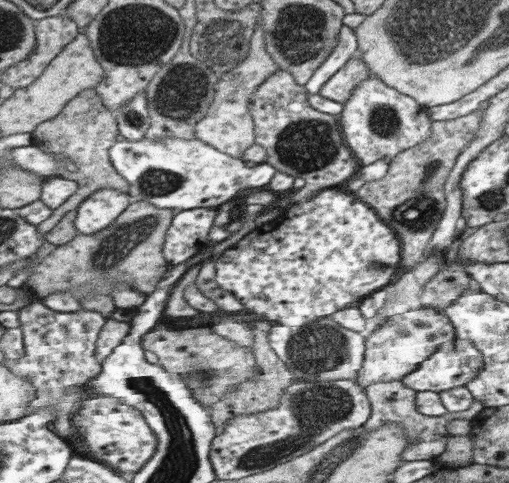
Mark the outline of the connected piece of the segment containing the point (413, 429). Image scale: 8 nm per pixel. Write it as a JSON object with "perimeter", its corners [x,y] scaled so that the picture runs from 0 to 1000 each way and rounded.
{"perimeter":[[[745,789],[745,793],[721,797],[713,810],[717,810],[721,826],[725,826],[729,859],[717,872],[717,880],[709,880],[709,892],[721,896],[721,892],[737,892],[737,888],[745,888],[745,884],[752,884],[760,876],[788,876],[788,884],[800,896],[800,913],[804,913],[800,917],[800,930],[788,938],[788,946],[796,954],[804,954],[804,959],[807,954],[851,954],[851,950],[859,950],[874,934],[874,917],[882,909],[878,876],[886,867],[917,867],[917,872],[925,872],[949,847],[949,839],[937,826],[929,826],[925,847],[914,851],[914,855],[898,855],[898,859],[874,855],[866,863],[839,863],[839,859],[827,859],[819,851],[819,839],[815,839],[815,818],[819,814],[811,805],[804,805],[804,801],[796,801],[788,789]]]}

